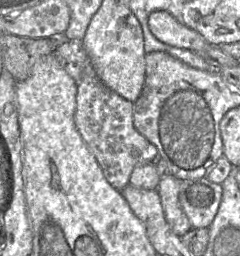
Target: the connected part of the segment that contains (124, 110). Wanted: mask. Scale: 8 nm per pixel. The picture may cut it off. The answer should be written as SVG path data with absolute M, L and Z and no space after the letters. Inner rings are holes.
M69 40L54 52L77 86L74 121L82 139L95 156L106 180L120 192L129 184L135 167L155 163L158 150L134 127L134 103L110 90L97 76L83 41Z

